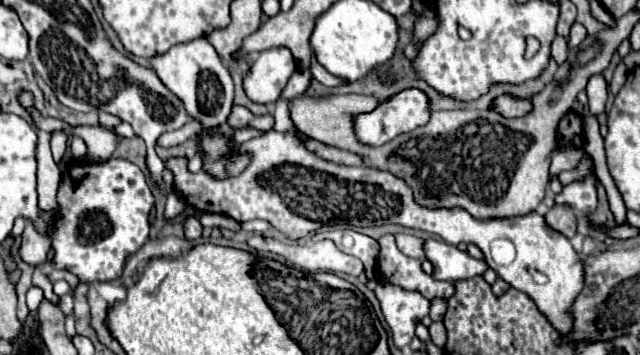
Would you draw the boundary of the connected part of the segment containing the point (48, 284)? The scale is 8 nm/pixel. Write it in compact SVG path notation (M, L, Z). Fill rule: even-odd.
M49 249L49 253L47 253L47 261L35 269L35 273L33 273L33 285L41 287L43 293L45 293L45 297L51 299L53 303L57 303L57 301L59 301L59 295L53 293L53 281L49 279L49 275L47 275L47 271L45 271L47 265L49 265L51 261L53 261L53 249Z

